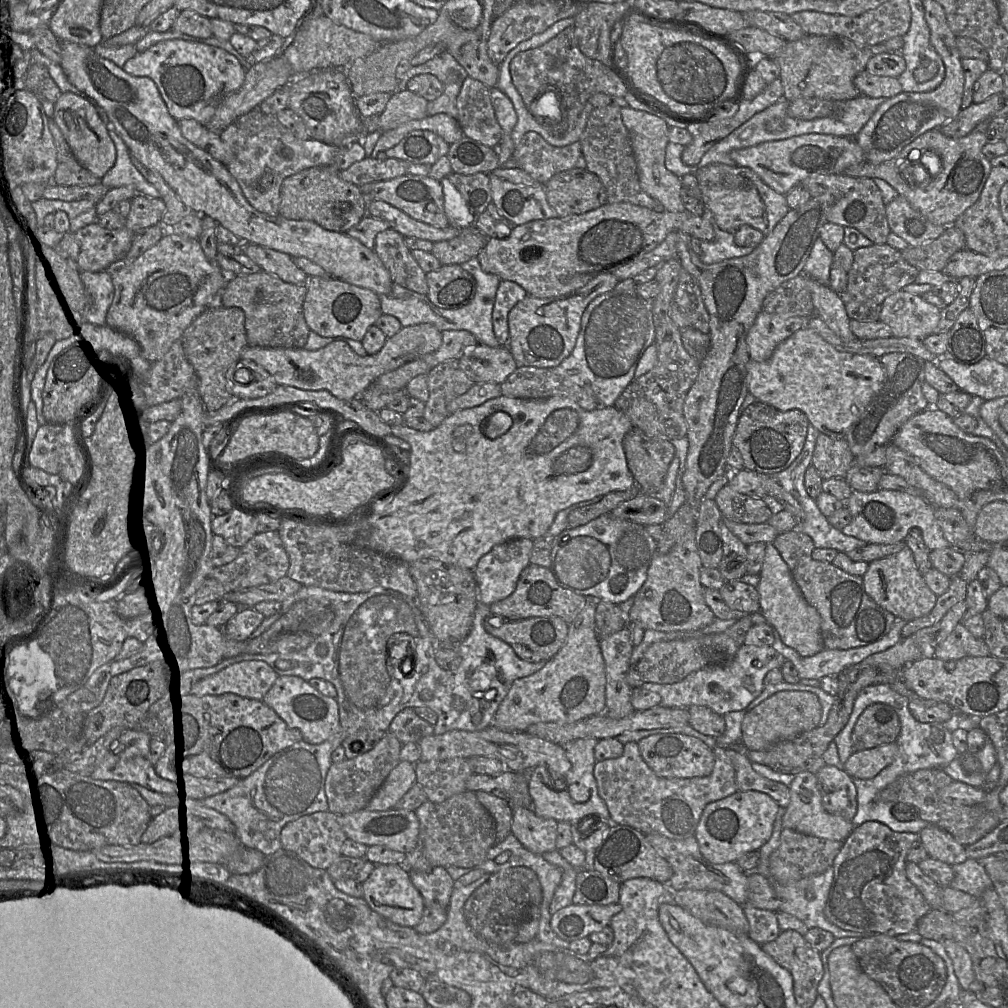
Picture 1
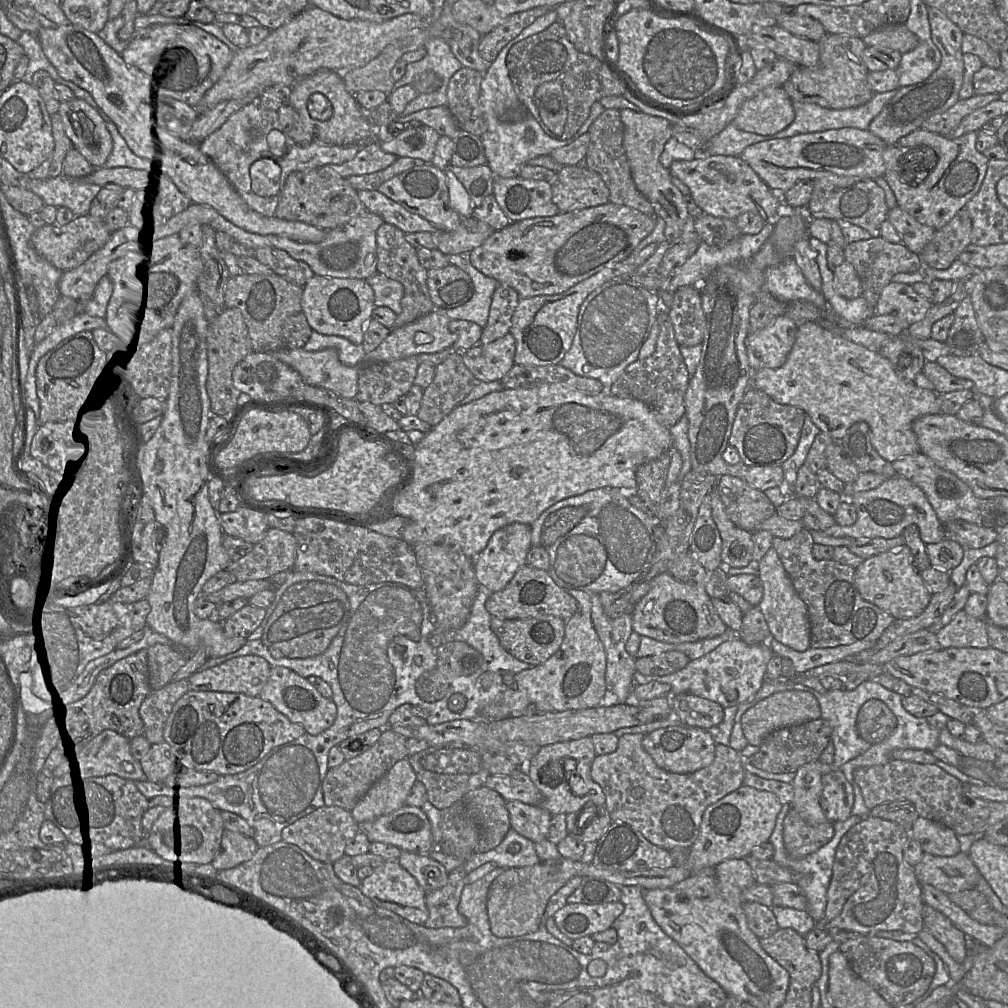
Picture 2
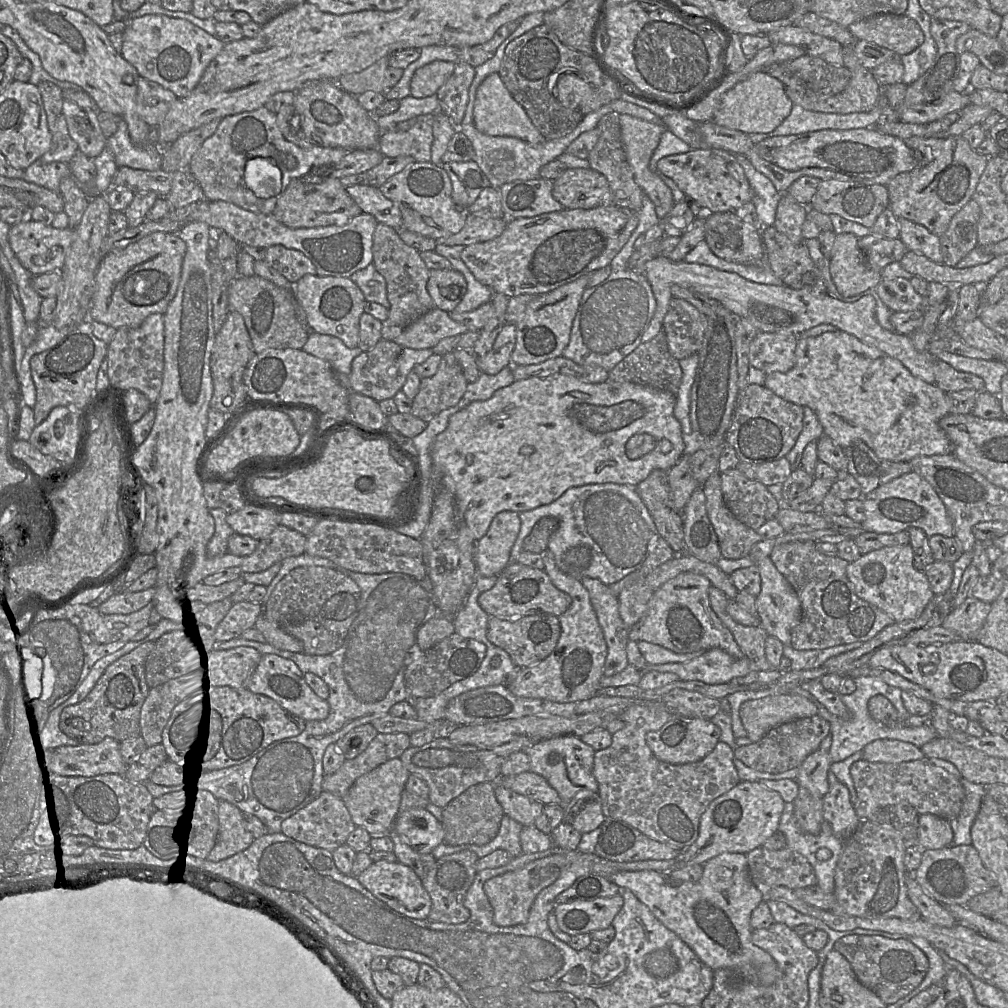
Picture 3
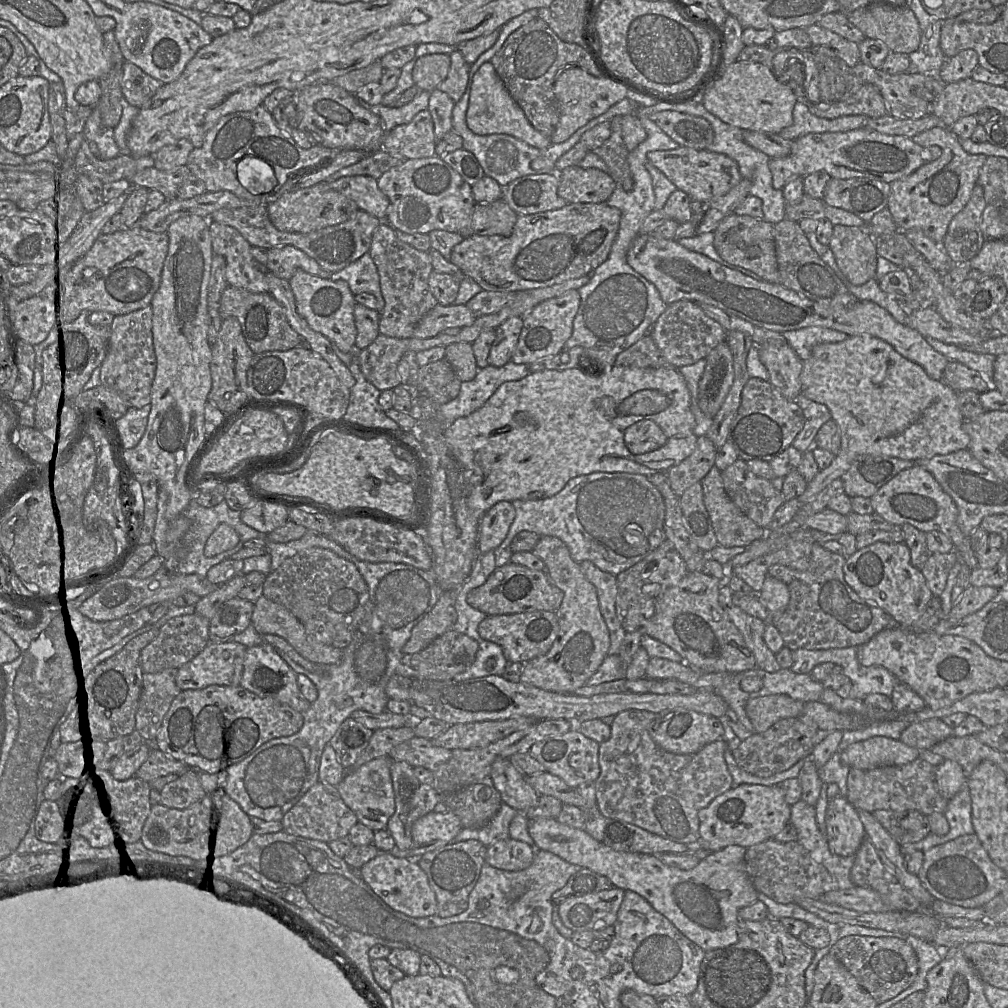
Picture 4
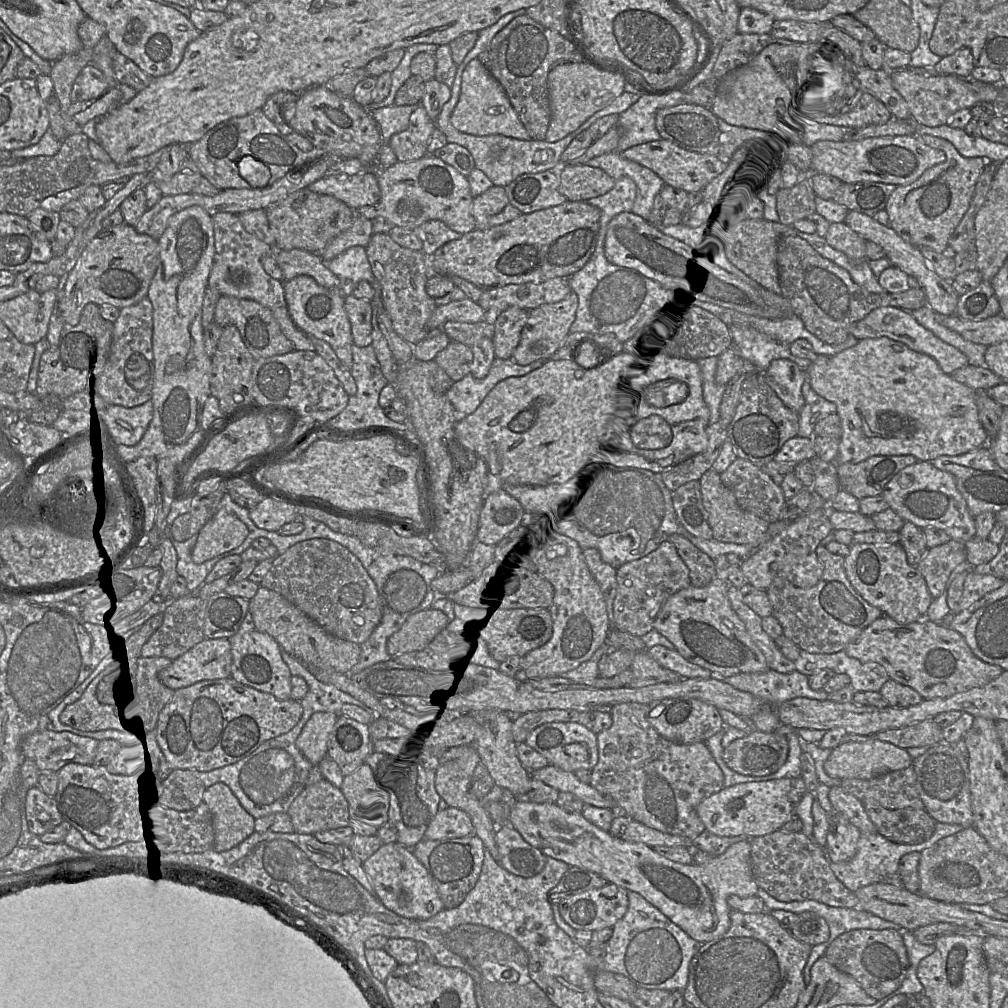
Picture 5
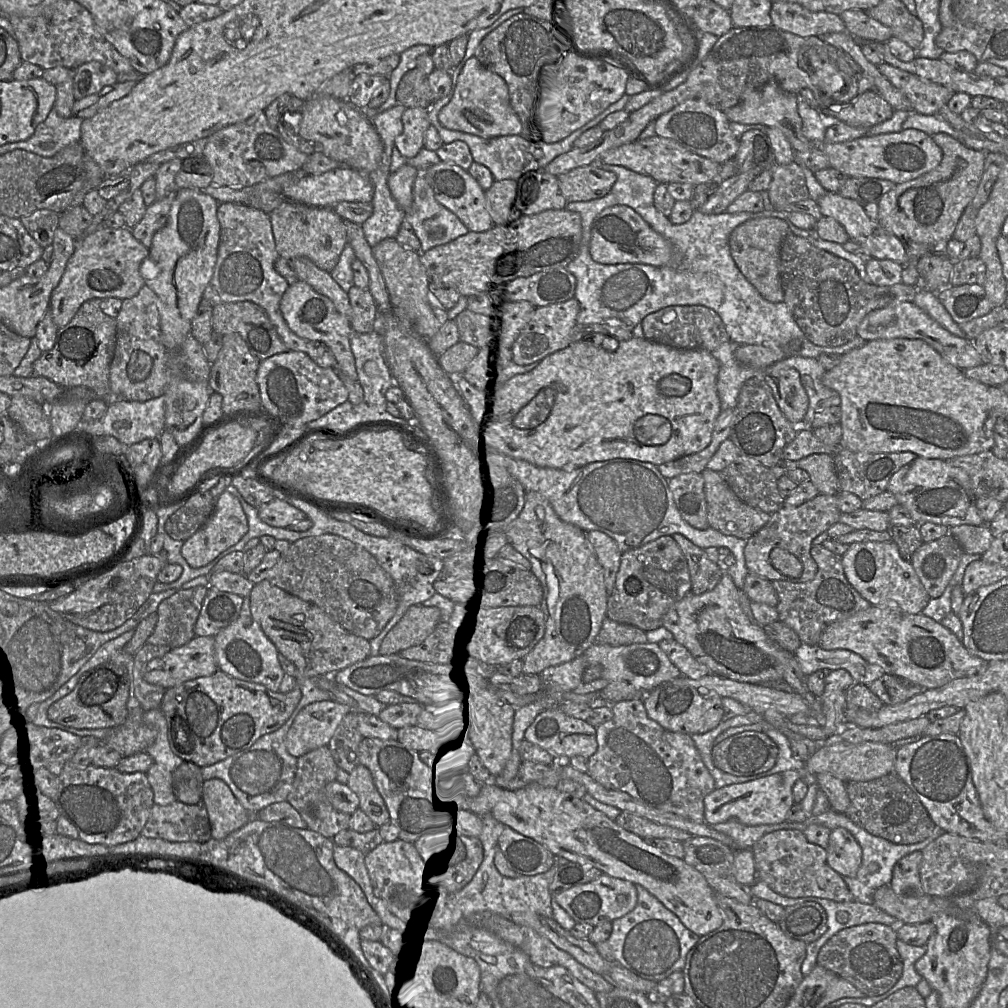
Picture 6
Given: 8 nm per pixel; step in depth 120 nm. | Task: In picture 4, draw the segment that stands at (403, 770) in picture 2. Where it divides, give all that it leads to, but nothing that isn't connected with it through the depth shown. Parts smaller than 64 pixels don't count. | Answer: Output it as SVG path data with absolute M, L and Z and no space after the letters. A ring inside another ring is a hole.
M389 756L375 758L356 770L347 771L337 786L346 805L356 814L358 822L374 831L386 829L389 819L395 812L395 795L390 772L392 761Z

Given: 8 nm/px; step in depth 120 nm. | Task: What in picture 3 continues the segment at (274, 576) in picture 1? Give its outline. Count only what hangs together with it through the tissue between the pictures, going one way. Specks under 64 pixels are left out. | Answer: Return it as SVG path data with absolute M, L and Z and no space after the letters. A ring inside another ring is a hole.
M279 524L266 538L259 541L257 549L244 557L240 566L243 573L261 572L276 562L305 553L307 536Z

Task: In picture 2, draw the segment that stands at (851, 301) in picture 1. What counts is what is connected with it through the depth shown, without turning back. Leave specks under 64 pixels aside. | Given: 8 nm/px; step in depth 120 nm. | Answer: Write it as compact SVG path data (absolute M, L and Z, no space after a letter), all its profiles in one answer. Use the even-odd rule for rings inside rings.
M881 237L847 244L844 248L844 257L845 261L854 267L863 286L862 296L873 308L876 307L882 290L892 282L894 275L922 271L924 266L919 255L910 251L903 243L890 243Z

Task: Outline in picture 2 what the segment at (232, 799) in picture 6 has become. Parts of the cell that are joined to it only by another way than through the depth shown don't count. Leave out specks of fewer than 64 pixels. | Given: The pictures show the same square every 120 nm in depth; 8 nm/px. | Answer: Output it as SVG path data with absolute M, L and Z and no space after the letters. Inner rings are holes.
M225 829L221 849L211 864L218 870L236 867L250 860L258 848L253 837Z

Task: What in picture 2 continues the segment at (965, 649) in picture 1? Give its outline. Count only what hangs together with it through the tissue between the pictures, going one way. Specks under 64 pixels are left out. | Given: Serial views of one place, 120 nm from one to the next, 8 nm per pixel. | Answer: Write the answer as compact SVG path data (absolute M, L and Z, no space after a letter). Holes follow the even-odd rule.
M964 609L936 635L943 649L990 647L985 618L974 618Z

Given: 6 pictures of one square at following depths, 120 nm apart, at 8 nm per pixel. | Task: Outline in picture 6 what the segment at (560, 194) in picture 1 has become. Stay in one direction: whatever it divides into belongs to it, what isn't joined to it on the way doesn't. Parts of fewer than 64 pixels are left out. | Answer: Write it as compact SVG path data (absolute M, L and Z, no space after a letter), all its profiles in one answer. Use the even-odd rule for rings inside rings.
M595 164L574 168L560 175L562 193L568 202L599 199L611 192L617 177Z

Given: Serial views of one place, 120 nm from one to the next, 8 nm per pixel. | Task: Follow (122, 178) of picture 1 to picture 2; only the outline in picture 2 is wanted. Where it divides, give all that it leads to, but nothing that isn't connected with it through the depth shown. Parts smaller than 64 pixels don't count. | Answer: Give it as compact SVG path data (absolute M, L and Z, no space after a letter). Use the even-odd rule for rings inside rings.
M111 119L104 122L106 123L106 128L113 141L112 152L106 160L104 168L111 169L126 167L138 170L145 176L156 180L161 174L147 166L140 158L133 154Z

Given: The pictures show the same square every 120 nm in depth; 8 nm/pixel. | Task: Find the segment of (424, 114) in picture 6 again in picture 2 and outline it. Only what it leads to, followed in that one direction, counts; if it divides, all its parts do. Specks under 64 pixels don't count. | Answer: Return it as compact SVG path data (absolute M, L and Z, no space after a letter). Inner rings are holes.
M420 122L404 124L407 130L391 141L379 143L381 149L397 157L408 157L430 163L440 135L433 128Z

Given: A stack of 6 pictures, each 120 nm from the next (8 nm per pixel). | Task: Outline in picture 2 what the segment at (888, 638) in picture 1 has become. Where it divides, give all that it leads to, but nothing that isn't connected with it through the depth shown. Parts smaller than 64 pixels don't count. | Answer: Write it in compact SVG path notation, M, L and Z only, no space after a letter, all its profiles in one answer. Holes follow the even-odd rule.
M770 638L767 645L772 652L782 658L788 658L792 661L796 674L830 664L833 662L851 660L862 651L871 649L876 641L857 641L849 645L840 645L832 648L812 648L799 652L792 648Z

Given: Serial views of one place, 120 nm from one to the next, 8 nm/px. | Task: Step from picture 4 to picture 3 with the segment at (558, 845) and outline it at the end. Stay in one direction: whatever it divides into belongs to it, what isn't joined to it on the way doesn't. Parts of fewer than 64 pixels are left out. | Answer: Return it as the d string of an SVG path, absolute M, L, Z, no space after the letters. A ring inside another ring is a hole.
M725 852L709 859L697 882L674 881L655 870L619 871L609 880L621 889L629 889L713 971L751 966L762 985L771 985L777 979L775 960L751 941L750 916L763 895L750 879L746 854Z

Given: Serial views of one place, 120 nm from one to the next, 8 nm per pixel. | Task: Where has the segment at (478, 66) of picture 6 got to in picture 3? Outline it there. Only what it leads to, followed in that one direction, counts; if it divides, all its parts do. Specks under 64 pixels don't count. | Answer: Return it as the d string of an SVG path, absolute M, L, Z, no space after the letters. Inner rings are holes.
M492 73L479 85L474 102L473 122L476 129L489 136L519 138L532 145L542 143L545 138L533 125L525 109L513 98L500 75Z

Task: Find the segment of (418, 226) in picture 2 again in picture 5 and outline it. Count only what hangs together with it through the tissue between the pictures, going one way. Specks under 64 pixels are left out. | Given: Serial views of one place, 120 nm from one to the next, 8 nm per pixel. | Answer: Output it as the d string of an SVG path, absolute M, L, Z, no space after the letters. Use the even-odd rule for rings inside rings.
M367 171L354 175L332 174L313 182L306 189L333 196L355 210L375 205L380 200L378 173Z

